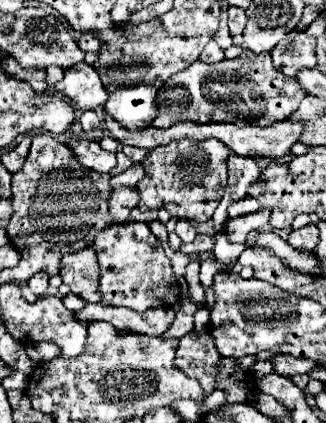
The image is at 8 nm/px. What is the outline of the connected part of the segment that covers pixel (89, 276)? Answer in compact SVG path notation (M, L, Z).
M91 248L63 254L59 276L85 302L99 302L99 266Z

